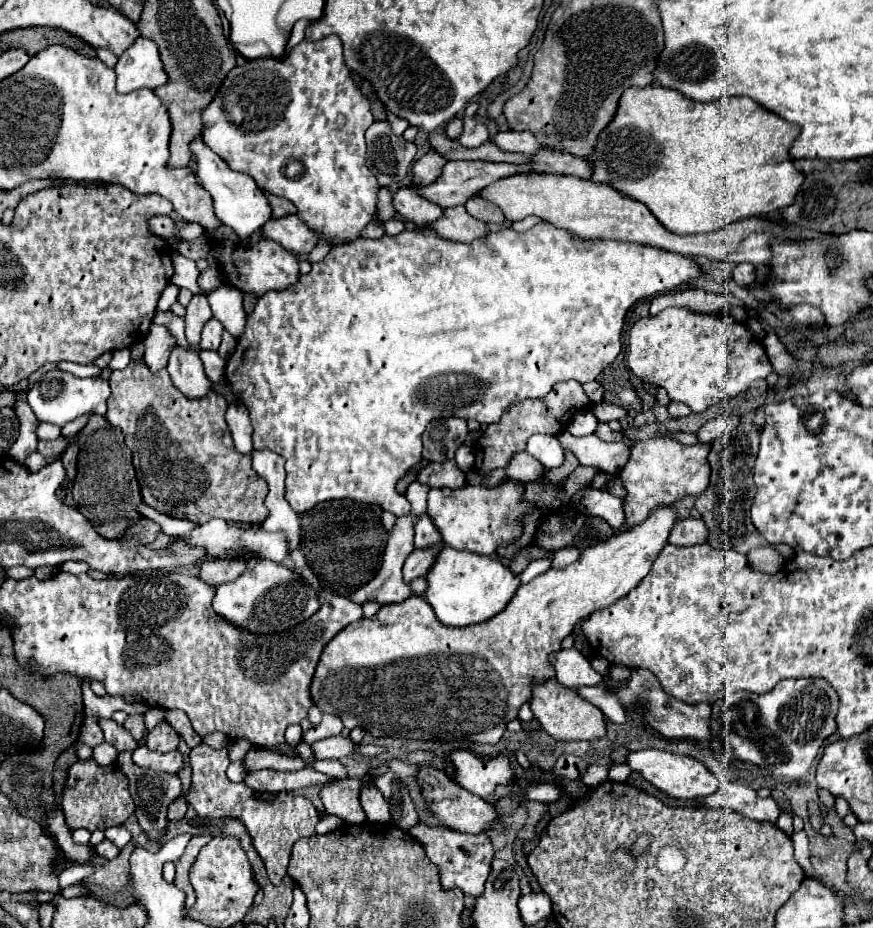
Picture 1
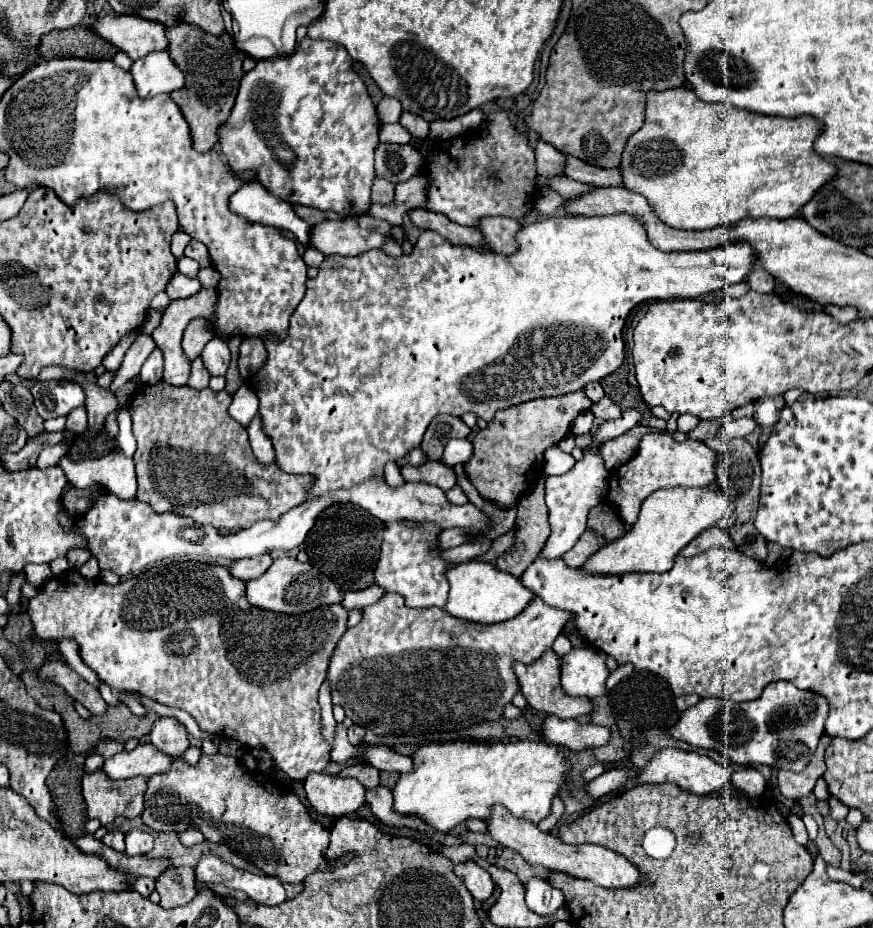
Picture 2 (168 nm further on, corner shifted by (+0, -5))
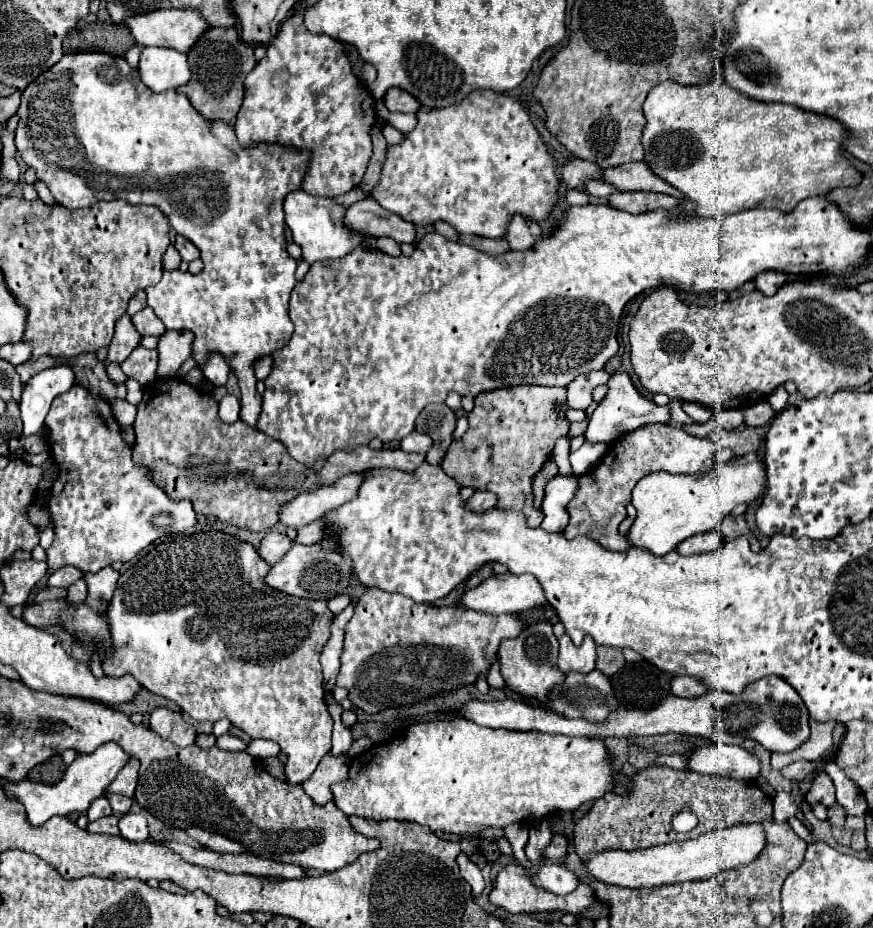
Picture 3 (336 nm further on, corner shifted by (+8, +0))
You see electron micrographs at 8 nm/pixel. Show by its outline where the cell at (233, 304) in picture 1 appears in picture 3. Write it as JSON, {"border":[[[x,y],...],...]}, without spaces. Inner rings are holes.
{"border":[[[271,356],[259,360],[259,364],[255,364],[255,374],[257,374],[257,378],[259,378],[259,380],[265,380],[265,378],[269,376],[271,368],[273,368],[273,358],[271,358]]]}

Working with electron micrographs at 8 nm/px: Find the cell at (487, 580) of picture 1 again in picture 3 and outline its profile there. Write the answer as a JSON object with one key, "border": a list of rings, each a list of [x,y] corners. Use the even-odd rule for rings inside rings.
{"border":[[[507,572],[507,574],[495,574],[489,580],[485,580],[483,584],[479,584],[477,588],[467,590],[461,596],[461,602],[463,602],[463,606],[467,606],[471,610],[481,610],[487,614],[521,614],[531,608],[545,606],[547,598],[545,598],[543,586],[539,584],[539,580],[533,574],[515,576],[515,574]]]}

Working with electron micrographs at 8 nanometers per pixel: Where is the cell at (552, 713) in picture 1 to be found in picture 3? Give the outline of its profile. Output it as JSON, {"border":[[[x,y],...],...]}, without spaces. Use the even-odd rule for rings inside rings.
{"border":[[[549,622],[527,624],[519,632],[519,636],[503,640],[499,646],[501,676],[505,684],[511,690],[519,692],[521,696],[533,696],[533,698],[545,700],[547,690],[551,690],[555,684],[561,684],[565,680],[565,674],[557,668],[557,650],[559,650],[559,642]]]}

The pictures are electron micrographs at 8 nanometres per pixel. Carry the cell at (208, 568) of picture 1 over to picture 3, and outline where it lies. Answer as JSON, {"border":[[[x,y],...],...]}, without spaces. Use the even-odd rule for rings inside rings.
{"border":[[[271,530],[267,532],[265,540],[259,546],[259,554],[269,562],[269,564],[277,564],[279,560],[283,560],[283,556],[291,550],[293,542],[285,532],[277,532]]]}

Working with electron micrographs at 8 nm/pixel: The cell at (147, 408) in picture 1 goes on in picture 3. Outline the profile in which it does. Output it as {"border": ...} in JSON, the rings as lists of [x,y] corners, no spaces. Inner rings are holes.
{"border":[[[179,378],[169,380],[153,380],[145,386],[143,402],[137,406],[137,420],[135,420],[135,436],[137,442],[133,446],[133,456],[137,464],[145,464],[153,470],[153,480],[157,484],[163,484],[167,494],[171,498],[187,498],[191,500],[197,514],[203,516],[215,516],[219,520],[231,522],[239,528],[249,528],[253,532],[267,532],[279,522],[279,512],[285,504],[289,504],[295,496],[307,492],[307,488],[313,486],[313,482],[321,484],[333,484],[339,480],[339,476],[347,476],[353,472],[365,472],[369,468],[395,468],[413,472],[423,460],[423,454],[417,452],[403,452],[401,448],[387,448],[371,450],[369,446],[355,446],[353,450],[335,450],[327,466],[315,474],[311,468],[303,466],[301,462],[293,460],[279,440],[259,432],[257,428],[239,422],[225,424],[217,416],[217,402],[209,394],[199,394],[193,386],[181,382]]]}

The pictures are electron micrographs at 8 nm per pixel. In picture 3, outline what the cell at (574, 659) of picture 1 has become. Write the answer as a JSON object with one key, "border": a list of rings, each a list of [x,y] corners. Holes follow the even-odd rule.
{"border":[[[567,634],[561,636],[559,642],[561,642],[561,648],[559,648],[559,670],[563,674],[573,672],[573,670],[577,670],[577,672],[595,670],[597,654],[595,654],[595,642],[591,640],[591,636],[587,636],[581,646],[575,646]]]}

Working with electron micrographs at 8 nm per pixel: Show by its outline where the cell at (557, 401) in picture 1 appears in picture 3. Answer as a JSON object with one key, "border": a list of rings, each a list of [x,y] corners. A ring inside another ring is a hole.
{"border":[[[513,386],[513,388],[499,388],[487,394],[479,394],[475,398],[475,408],[467,414],[469,428],[463,438],[455,440],[443,462],[441,468],[457,480],[461,486],[473,486],[475,490],[491,490],[499,496],[499,508],[519,508],[527,516],[527,524],[541,526],[543,514],[533,506],[533,478],[543,468],[543,464],[551,458],[555,442],[569,432],[569,422],[563,420],[557,412],[557,404],[565,402],[565,388],[551,388],[551,386]]]}

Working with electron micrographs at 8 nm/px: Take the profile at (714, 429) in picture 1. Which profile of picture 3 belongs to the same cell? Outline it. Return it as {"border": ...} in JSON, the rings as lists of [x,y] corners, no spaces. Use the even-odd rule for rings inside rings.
{"border":[[[757,402],[751,408],[747,408],[745,420],[749,426],[765,426],[767,422],[771,422],[775,418],[775,410],[771,408],[769,402]]]}

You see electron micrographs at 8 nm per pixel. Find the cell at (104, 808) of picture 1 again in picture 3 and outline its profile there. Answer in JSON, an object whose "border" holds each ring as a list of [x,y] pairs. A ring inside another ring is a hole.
{"border":[[[131,756],[131,760],[121,768],[119,776],[109,784],[107,792],[117,792],[117,794],[133,798],[135,786],[137,786],[137,772],[139,772],[139,760]]]}

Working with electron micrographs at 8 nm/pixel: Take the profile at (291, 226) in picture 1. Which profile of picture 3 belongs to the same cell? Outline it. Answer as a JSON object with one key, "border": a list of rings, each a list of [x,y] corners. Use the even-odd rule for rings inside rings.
{"border":[[[363,198],[349,206],[347,210],[347,224],[357,232],[367,232],[375,238],[389,236],[395,242],[415,244],[415,226],[403,220],[399,214],[393,214],[379,206],[373,198]]]}

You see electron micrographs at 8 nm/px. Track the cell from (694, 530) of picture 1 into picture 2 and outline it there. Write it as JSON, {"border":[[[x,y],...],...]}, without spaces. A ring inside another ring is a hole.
{"border":[[[715,525],[715,527],[705,529],[703,533],[699,533],[699,535],[697,535],[689,545],[685,545],[679,553],[681,553],[683,557],[693,557],[693,555],[703,553],[703,551],[707,551],[707,549],[711,549],[711,547],[731,549],[731,547],[735,547],[735,545],[733,545],[731,537],[729,537],[723,529],[719,529],[719,527]]]}

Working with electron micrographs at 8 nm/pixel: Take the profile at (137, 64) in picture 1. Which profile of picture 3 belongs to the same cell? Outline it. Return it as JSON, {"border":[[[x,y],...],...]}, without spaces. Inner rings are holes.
{"border":[[[143,48],[139,60],[141,80],[153,92],[165,92],[189,82],[191,68],[187,54],[171,48]]]}

